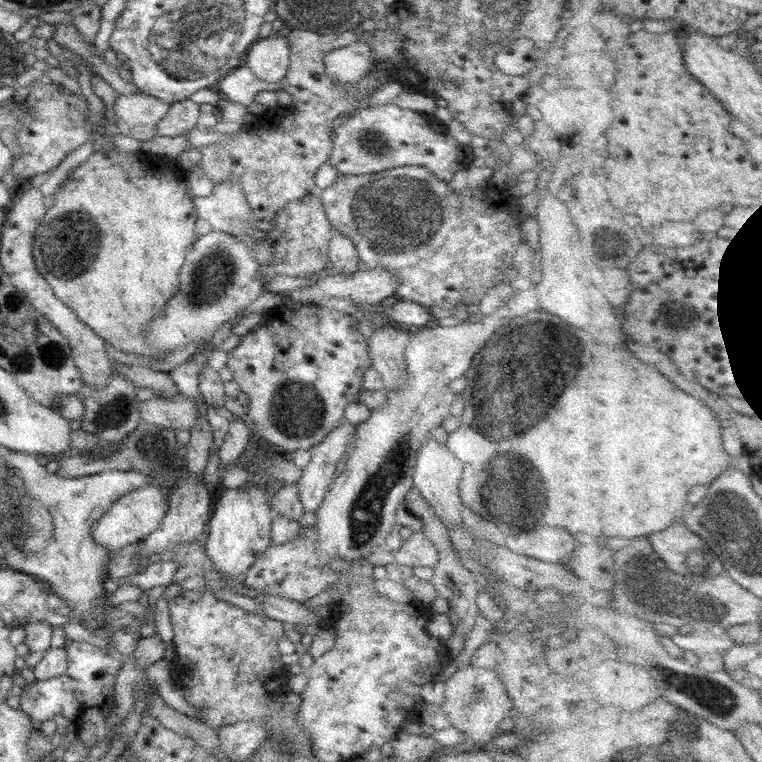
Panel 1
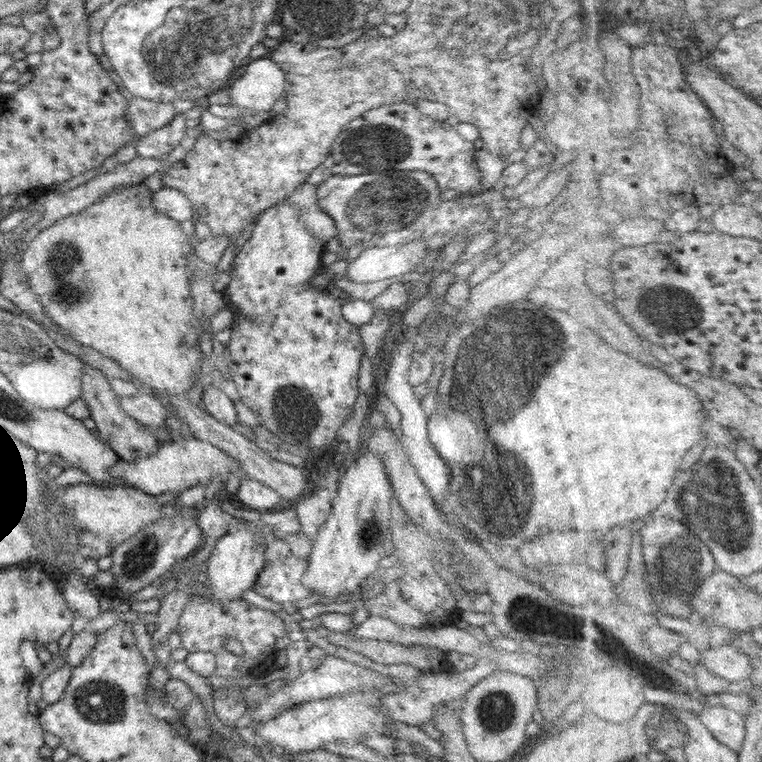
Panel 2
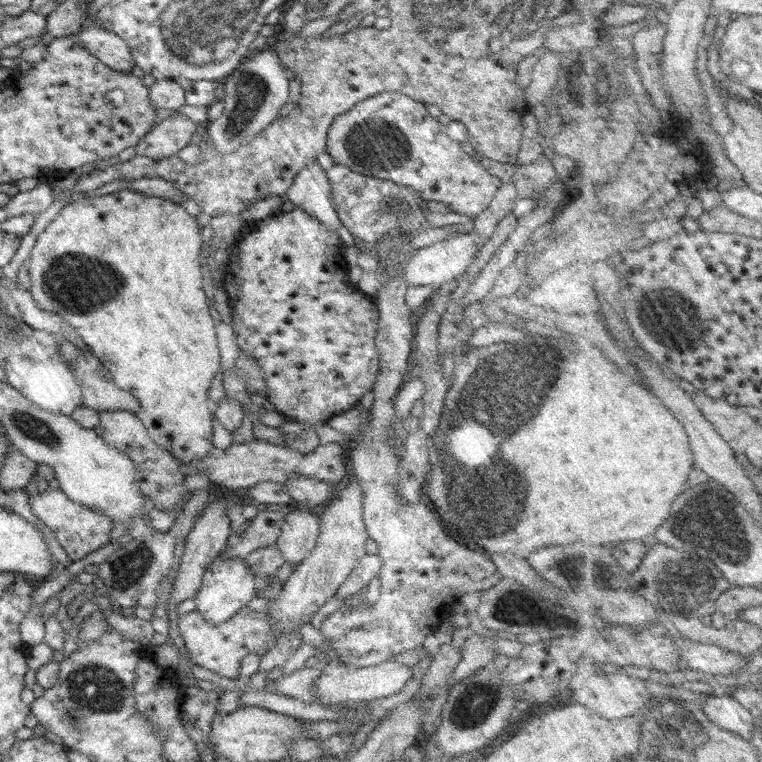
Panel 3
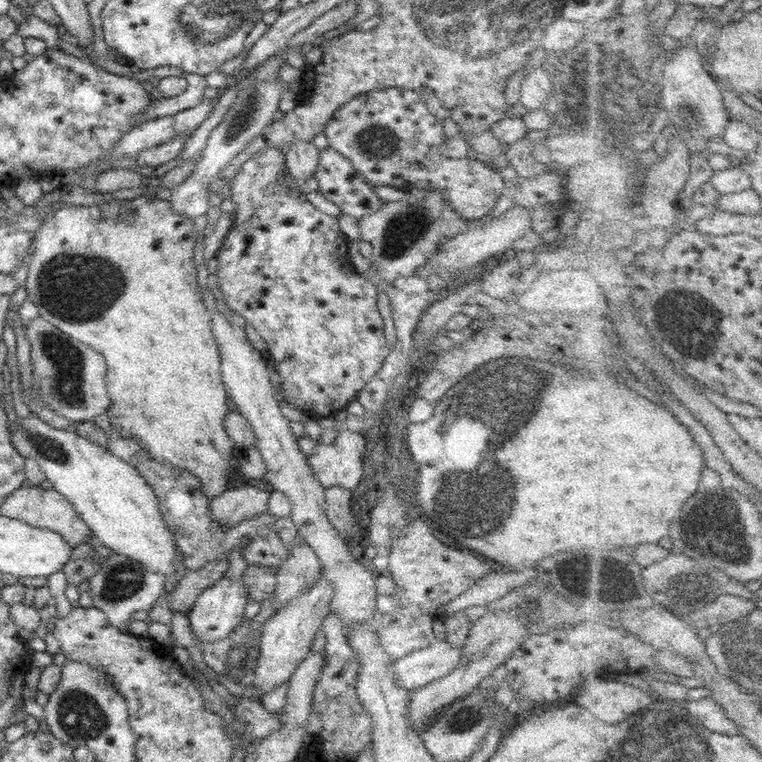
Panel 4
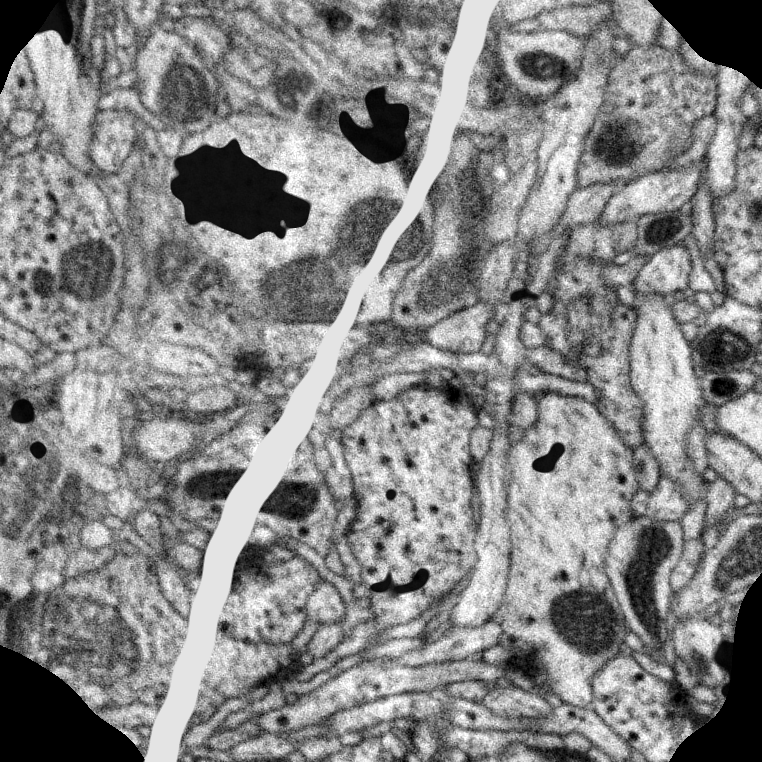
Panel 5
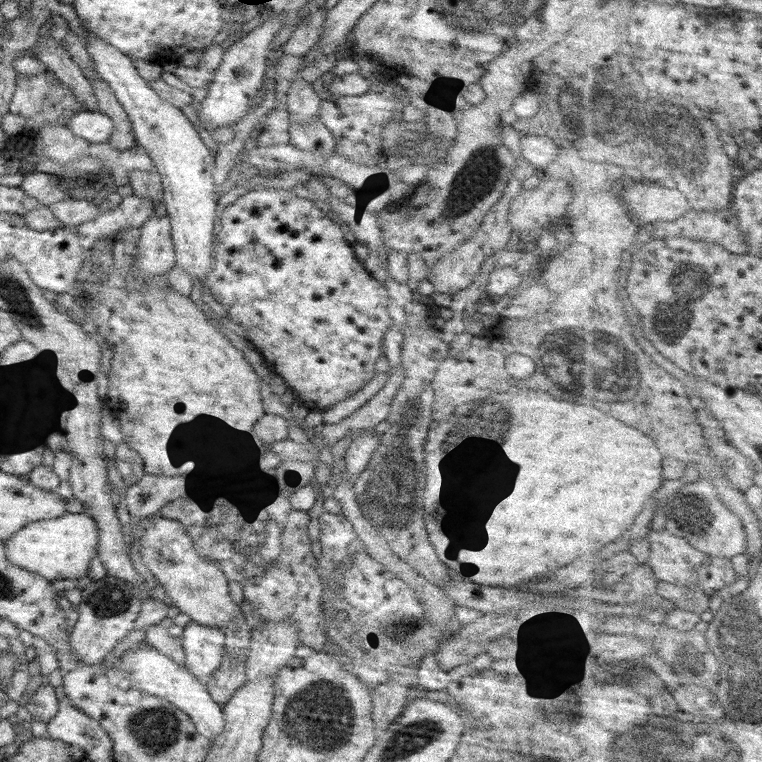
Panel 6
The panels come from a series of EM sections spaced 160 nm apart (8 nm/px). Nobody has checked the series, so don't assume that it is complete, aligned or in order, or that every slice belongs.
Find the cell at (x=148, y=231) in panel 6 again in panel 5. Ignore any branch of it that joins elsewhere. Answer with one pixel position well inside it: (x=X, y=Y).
(x=458, y=642)

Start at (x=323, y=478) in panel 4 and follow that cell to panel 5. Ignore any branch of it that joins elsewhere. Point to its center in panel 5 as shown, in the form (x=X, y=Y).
(x=463, y=331)

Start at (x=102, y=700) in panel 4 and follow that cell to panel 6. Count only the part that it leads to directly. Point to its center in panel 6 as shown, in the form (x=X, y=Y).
(x=71, y=726)

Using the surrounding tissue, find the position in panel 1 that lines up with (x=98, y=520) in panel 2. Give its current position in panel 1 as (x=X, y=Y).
(x=93, y=527)

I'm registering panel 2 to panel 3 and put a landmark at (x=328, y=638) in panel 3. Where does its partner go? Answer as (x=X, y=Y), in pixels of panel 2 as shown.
(x=335, y=634)

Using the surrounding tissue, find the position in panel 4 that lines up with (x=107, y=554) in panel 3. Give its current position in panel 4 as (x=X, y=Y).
(x=103, y=556)

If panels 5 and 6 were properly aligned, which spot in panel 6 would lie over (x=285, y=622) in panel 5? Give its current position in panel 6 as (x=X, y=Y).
(x=344, y=124)

